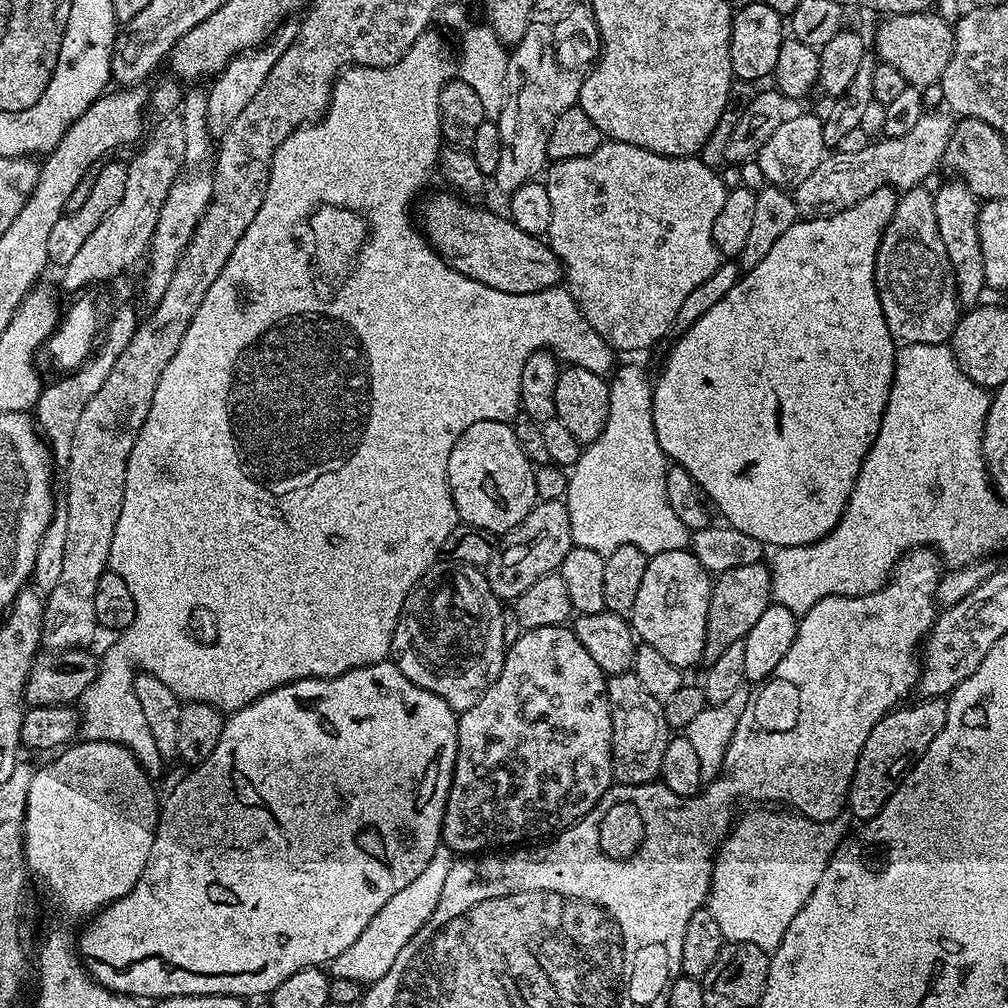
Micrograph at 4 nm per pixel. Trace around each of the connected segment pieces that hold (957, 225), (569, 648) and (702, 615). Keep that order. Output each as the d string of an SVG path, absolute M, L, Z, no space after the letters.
M949 179L949 184L944 184L934 192L934 214L938 218L938 234L942 234L942 246L946 246L946 258L950 258L952 273L956 279L956 295L964 306L972 306L983 292L986 292L984 271L982 270L982 246L978 242L978 214L981 201L958 179Z
M559 624L558 626L542 626L521 631L518 642L507 645L504 653L504 665L499 678L486 690L486 694L482 694L482 698L478 698L478 702L474 706L470 706L470 710L459 713L456 765L452 771L448 805L444 807L443 847L452 849L456 854L480 854L485 850L503 849L500 848L503 844L519 845L516 844L519 840L536 842L541 838L551 837L553 834L563 832L572 824L577 824L607 794L613 784L612 711L608 705L606 677L598 666L598 662L594 662L594 658L590 658L590 654L582 647L582 642L578 642L576 633L571 627Z
M666 550L662 554L651 557L646 566L646 574L642 574L642 583L638 586L638 598L634 598L634 610L630 617L633 632L636 633L639 643L654 646L658 654L663 654L669 662L674 662L681 670L688 670L691 664L700 664L704 659L704 647L706 646L706 614L710 610L710 594L712 593L712 580L709 572L701 566L698 558L691 550Z

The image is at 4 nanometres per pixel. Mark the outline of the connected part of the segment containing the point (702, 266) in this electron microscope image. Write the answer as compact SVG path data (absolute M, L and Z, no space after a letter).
M608 140L594 150L594 154L586 154L582 158L570 158L569 160L555 161L547 169L546 183L550 194L550 230L546 234L546 243L552 247L552 253L560 260L564 268L564 280L566 287L580 307L581 314L586 318L590 326L607 344L617 353L640 352L651 344L656 344L668 331L673 331L678 310L682 310L682 302L686 302L698 285L706 282L714 270L722 263L722 255L716 248L713 233L714 220L718 217L718 210L722 210L722 202L728 197L729 189L719 180L717 169L706 167L699 158L691 156L663 156L654 154L645 148L639 148L626 142Z

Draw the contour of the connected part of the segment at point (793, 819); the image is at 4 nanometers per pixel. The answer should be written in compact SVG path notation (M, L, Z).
M756 806L751 810L753 812L733 823L716 859L712 861L712 885L708 887L706 906L710 914L714 914L725 941L754 942L754 946L771 954L782 942L782 934L786 934L790 922L794 922L794 914L798 914L798 910L806 906L806 898L814 894L814 886L818 886L822 870L826 870L830 858L844 837L849 835L849 817L841 814L818 821L801 816L795 810L773 810L768 806Z

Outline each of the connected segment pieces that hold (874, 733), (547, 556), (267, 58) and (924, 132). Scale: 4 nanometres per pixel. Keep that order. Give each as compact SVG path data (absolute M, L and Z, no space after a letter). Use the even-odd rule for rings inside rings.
M929 696L917 701L917 704L908 702L893 708L876 723L874 730L870 730L870 738L866 738L862 754L858 754L858 766L854 766L854 778L848 787L846 808L853 817L857 816L857 821L873 820L880 813L904 777L922 754L926 754L930 742L942 734L942 726L946 726L947 699Z
M541 500L536 507L522 518L516 528L503 533L494 558L487 566L486 575L490 582L490 590L502 602L514 602L527 590L534 586L538 578L557 571L566 558L566 554L574 547L570 534L570 514L564 500Z
M285 22L268 37L266 43L258 48L253 48L251 52L243 52L234 57L233 60L222 69L221 72L211 81L212 89L207 89L206 95L208 102L208 129L211 130L213 137L223 136L224 131L230 126L234 126L234 118L246 110L246 105L252 101L254 94L262 90L262 82L266 82L270 70L274 70L274 62L282 58L282 54L294 42L296 37L297 25L292 22Z
M928 110L915 123L915 127L911 131L907 131L902 137L890 136L880 138L880 141L869 142L866 150L858 150L858 154L846 154L837 151L836 156L832 154L825 155L821 164L814 170L814 174L810 174L810 178L806 178L806 182L796 185L794 189L794 197L799 215L804 218L814 216L833 216L842 210L846 210L850 206L854 206L859 200L864 200L874 190L879 188L893 187L897 190L907 190L923 185L924 179L935 170L941 167L944 159L944 151L948 145L948 139L952 133L953 117L944 110Z

